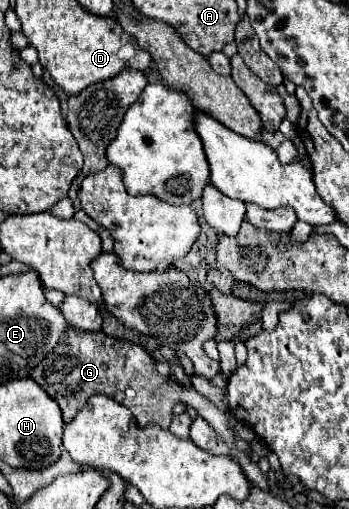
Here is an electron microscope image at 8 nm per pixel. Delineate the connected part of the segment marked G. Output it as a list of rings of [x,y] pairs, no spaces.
[[[68,327],[62,333],[56,349],[52,349],[52,353],[48,353],[48,357],[44,357],[44,361],[40,361],[40,365],[36,365],[36,369],[32,369],[30,377],[60,405],[60,409],[64,413],[64,423],[72,421],[74,415],[78,413],[78,409],[84,407],[92,395],[104,393],[104,395],[116,399],[118,403],[126,405],[134,413],[134,417],[140,425],[156,423],[156,425],[168,429],[168,425],[172,421],[174,405],[184,401],[190,407],[194,407],[198,411],[198,415],[204,417],[214,427],[214,431],[230,447],[232,457],[240,461],[240,465],[242,465],[244,473],[248,475],[248,479],[252,481],[252,485],[260,487],[260,489],[268,489],[266,477],[262,475],[258,463],[254,463],[242,449],[238,449],[234,445],[236,437],[230,427],[230,413],[212,405],[194,387],[184,387],[184,385],[174,383],[172,379],[160,375],[156,371],[156,361],[138,343],[108,337],[102,331],[90,333],[90,331],[80,331],[80,329]]]

